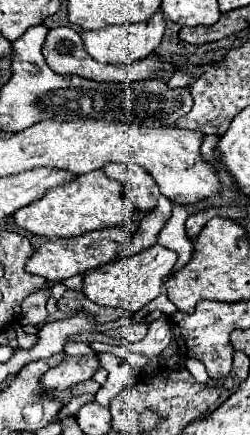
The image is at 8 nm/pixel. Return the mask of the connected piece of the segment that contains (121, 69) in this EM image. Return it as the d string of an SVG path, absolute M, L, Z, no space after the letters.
M55 27L47 33L47 39L43 43L43 55L45 61L49 63L49 67L59 73L59 75L79 75L85 79L93 79L93 81L105 81L105 83L121 83L121 81L141 81L141 79L151 79L151 77L161 77L163 73L175 73L179 71L173 63L169 61L161 61L155 55L149 55L147 59L133 63L133 65L105 65L105 63L97 63L95 59L91 59L87 55L87 51L83 49L83 41L79 37L77 31L73 31L71 27Z

